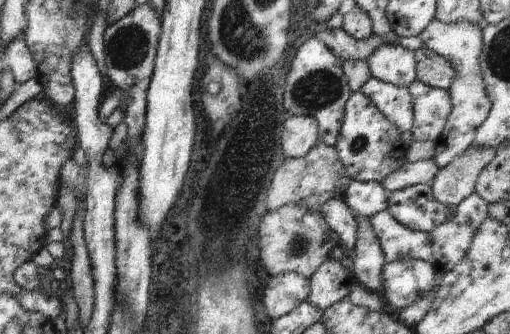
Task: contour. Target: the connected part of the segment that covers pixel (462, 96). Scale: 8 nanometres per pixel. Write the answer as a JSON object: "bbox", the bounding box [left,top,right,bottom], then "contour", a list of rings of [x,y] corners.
{"bbox":[417,18,491,168],"contour":[[[434,18],[432,23],[417,36],[422,39],[423,45],[428,49],[431,49],[440,57],[448,59],[450,65],[456,71],[456,79],[447,89],[452,100],[452,111],[448,115],[446,125],[444,125],[435,147],[436,165],[439,168],[444,168],[452,159],[462,155],[472,145],[476,130],[484,123],[490,113],[491,103],[488,99],[488,93],[485,91],[479,65],[480,52],[483,46],[482,29],[478,25],[472,25],[472,23],[465,21],[446,25]]]}

